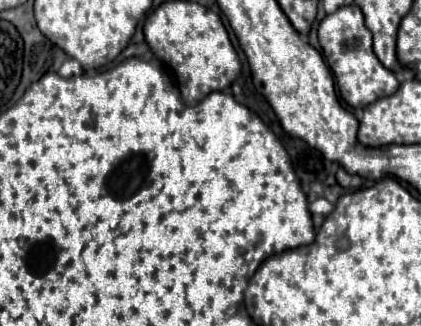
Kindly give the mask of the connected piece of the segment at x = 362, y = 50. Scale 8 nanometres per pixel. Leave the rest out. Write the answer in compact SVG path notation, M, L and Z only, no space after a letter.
M355 4L341 6L337 12L325 16L325 20L319 24L317 34L319 34L319 44L323 48L323 58L337 80L343 100L349 106L363 108L363 106L375 102L377 98L391 96L399 88L397 76L377 60L377 56L371 48L371 44L373 44L371 32L363 24L363 12L359 6L355 6Z

